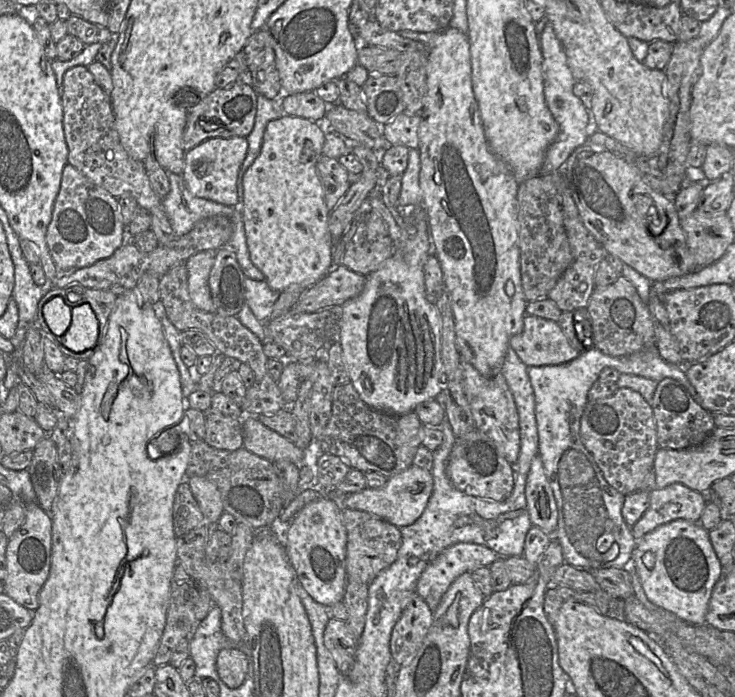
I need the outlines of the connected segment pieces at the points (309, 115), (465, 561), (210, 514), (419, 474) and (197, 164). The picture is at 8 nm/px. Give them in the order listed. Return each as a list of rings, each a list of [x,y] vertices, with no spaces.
[[[314,91],[291,94],[283,99],[284,114],[324,123],[328,105]]]
[[[457,543],[446,548],[422,572],[417,594],[435,611],[451,583],[461,574],[489,567],[499,555],[476,543]]]
[[[201,476],[188,479],[192,494],[196,499],[206,523],[218,523],[223,514],[221,494],[217,486]]]
[[[411,465],[406,470],[387,479],[381,488],[366,487],[360,492],[344,496],[342,509],[369,512],[398,528],[413,524],[424,512],[433,491],[431,471]]]
[[[247,137],[211,138],[185,153],[182,178],[187,189],[198,198],[226,206],[238,203],[237,176],[247,154]]]

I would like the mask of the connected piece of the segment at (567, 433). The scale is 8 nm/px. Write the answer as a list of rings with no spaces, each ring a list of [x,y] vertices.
[[[656,345],[621,357],[612,357],[591,347],[565,364],[528,367],[535,397],[538,454],[558,510],[557,528],[551,537],[559,541],[564,563],[587,571],[602,568],[627,571],[637,540],[622,517],[625,496],[607,483],[580,436],[580,420],[588,402],[588,391],[606,367],[657,382],[672,378],[681,383],[698,404],[700,397],[687,378],[685,367],[666,362]]]

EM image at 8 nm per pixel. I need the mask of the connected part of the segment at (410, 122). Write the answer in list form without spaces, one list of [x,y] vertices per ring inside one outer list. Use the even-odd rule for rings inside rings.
[[[404,112],[382,126],[382,134],[389,146],[405,146],[418,149],[420,116],[408,116]]]

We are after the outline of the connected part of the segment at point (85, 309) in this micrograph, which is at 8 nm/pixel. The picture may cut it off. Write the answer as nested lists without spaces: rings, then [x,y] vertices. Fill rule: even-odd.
[[[83,303],[72,309],[72,319],[61,344],[75,352],[85,352],[95,347],[98,339],[98,319],[89,304]]]

